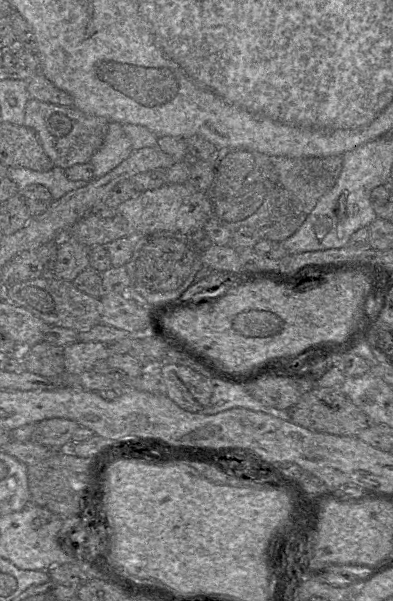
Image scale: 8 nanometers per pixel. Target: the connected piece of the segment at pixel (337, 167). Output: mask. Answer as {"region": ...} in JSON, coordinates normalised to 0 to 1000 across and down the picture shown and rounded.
{"region":[[[623,245],[557,246],[545,263],[545,298],[522,324],[537,341],[537,363],[593,388],[613,376],[651,379],[664,398],[718,403],[743,393],[799,348],[807,334],[855,304],[870,283],[870,260],[695,260]]]}

